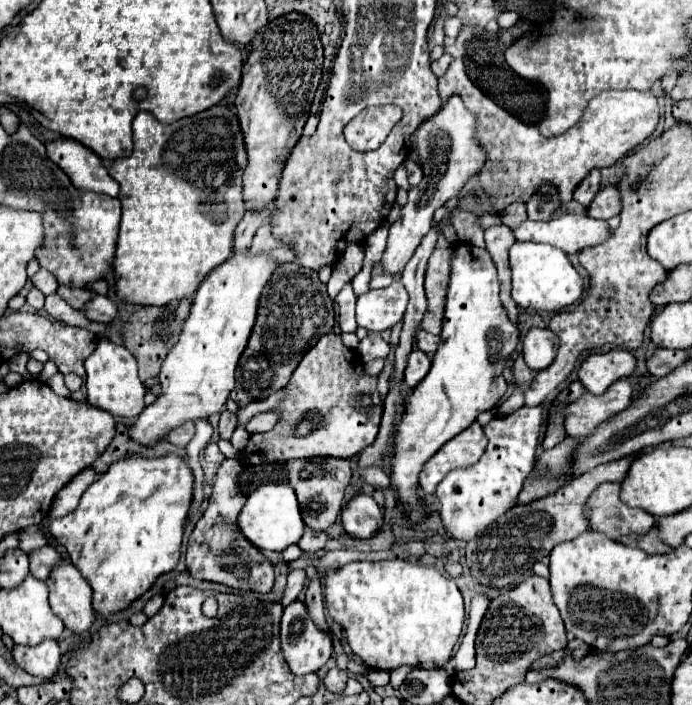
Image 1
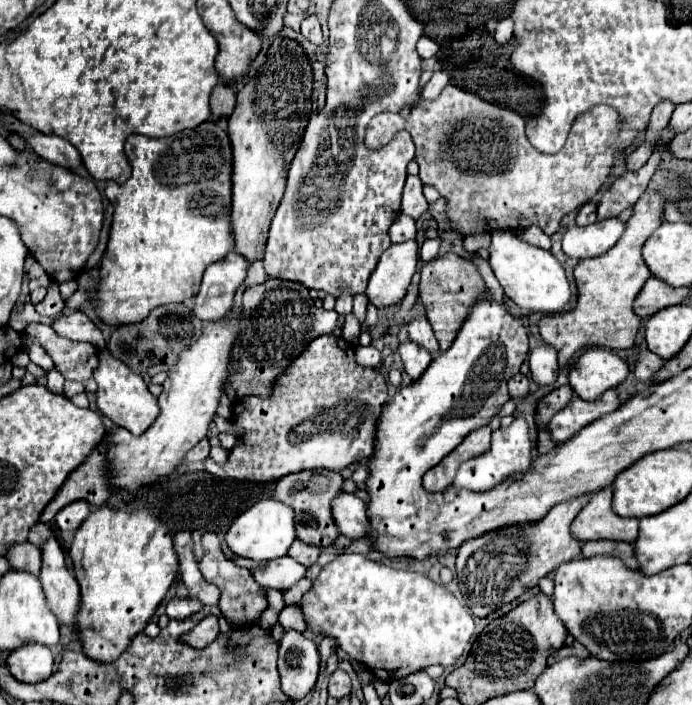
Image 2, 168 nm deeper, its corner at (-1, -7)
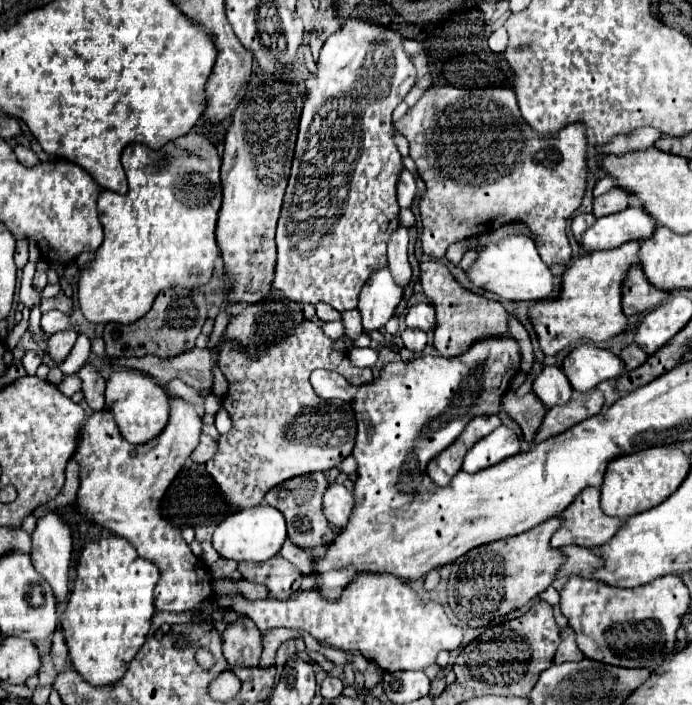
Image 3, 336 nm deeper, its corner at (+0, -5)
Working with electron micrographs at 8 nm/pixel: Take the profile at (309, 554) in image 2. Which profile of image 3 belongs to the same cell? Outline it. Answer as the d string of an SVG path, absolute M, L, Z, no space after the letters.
M290 540L284 542L284 546L280 550L280 556L286 558L288 562L292 562L302 574L310 574L312 572L312 558L308 556L308 552L298 548L298 546L294 546Z

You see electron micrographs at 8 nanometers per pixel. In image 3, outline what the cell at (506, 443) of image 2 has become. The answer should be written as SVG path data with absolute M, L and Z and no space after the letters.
M500 426L494 432L490 432L486 438L482 438L482 442L476 442L468 450L462 470L474 474L474 472L494 466L496 462L502 462L504 458L514 456L518 452L520 452L518 436L510 428Z

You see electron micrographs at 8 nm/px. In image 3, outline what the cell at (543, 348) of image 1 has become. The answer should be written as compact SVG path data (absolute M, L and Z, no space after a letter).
M544 366L540 376L534 380L532 392L542 400L542 404L546 404L546 408L550 408L566 404L574 390L558 366Z

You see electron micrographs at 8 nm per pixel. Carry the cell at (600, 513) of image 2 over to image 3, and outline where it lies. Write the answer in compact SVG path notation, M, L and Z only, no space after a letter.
M598 488L582 490L582 494L560 514L560 518L562 524L552 536L552 548L560 548L566 544L600 546L608 542L622 526L620 518L606 516L600 510Z

